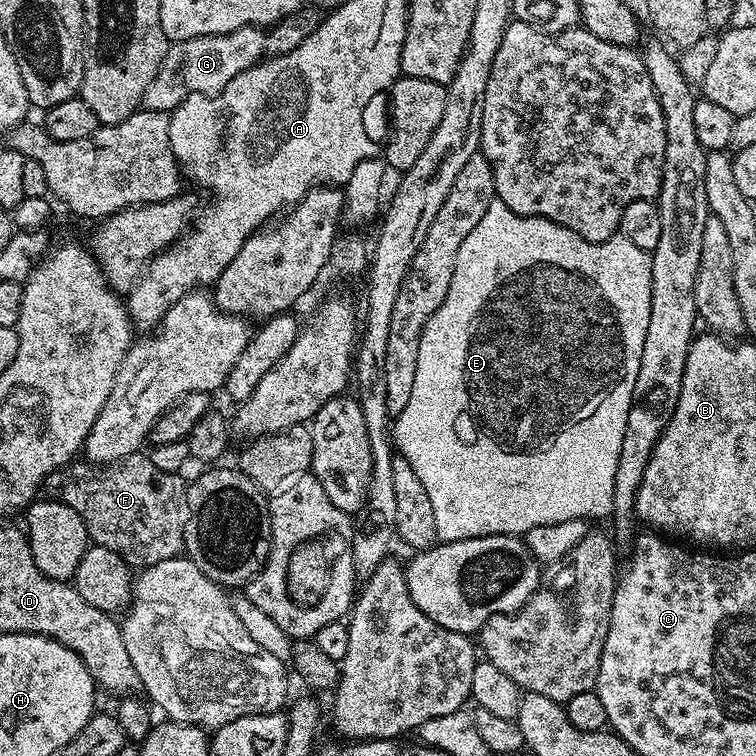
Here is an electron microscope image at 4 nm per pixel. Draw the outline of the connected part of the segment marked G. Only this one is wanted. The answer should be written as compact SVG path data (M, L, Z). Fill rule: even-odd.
M255 26L239 28L217 36L199 36L189 40L177 40L171 45L154 78L146 90L143 107L149 112L171 113L190 94L215 96L226 86L226 82L238 78L242 70L259 64L265 55L265 29Z

